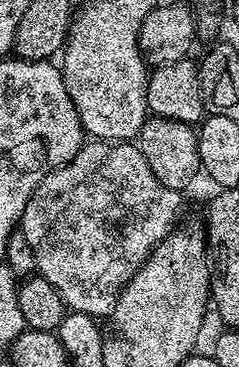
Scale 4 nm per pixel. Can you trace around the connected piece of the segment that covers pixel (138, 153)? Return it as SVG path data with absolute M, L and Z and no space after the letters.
M92 139L81 145L78 155L74 155L74 159L70 159L57 169L50 170L42 179L42 183L38 183L34 195L30 195L30 199L26 203L26 211L20 216L18 229L19 232L26 235L26 243L30 243L30 247L34 251L39 276L54 283L58 295L62 295L65 306L74 313L85 313L97 319L103 319L103 317L108 319L112 316L120 292L124 290L124 285L140 270L142 263L146 263L149 255L156 250L156 245L160 241L165 241L181 220L180 197L182 197L181 190L167 189L162 183L158 183L154 171L150 171L150 163L146 163L142 151L135 144Z

